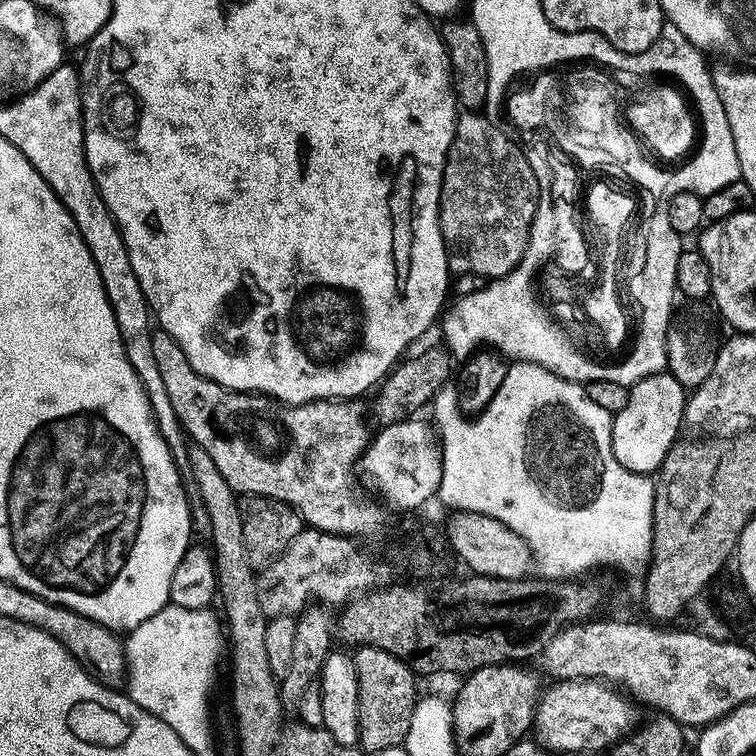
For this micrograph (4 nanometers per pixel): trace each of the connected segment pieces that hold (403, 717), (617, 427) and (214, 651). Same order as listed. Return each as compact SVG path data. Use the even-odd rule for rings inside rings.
M377 647L356 648L352 657L358 680L359 747L365 753L377 754L382 749L403 745L420 692L416 688L415 671L407 661Z
M667 370L650 374L649 377L642 378L641 381L629 387L626 406L622 406L622 410L615 413L612 418L612 453L627 472L649 474L648 472L655 473L659 469L668 451L672 449L673 444L677 443L679 436L676 435L684 424L685 403L684 385L680 384L678 378L674 378Z
M169 602L158 614L131 629L124 640L124 657L128 660L126 688L131 703L166 722L194 754L212 748L208 695L220 664L220 638L222 642L222 620L212 611L211 607L186 610Z

